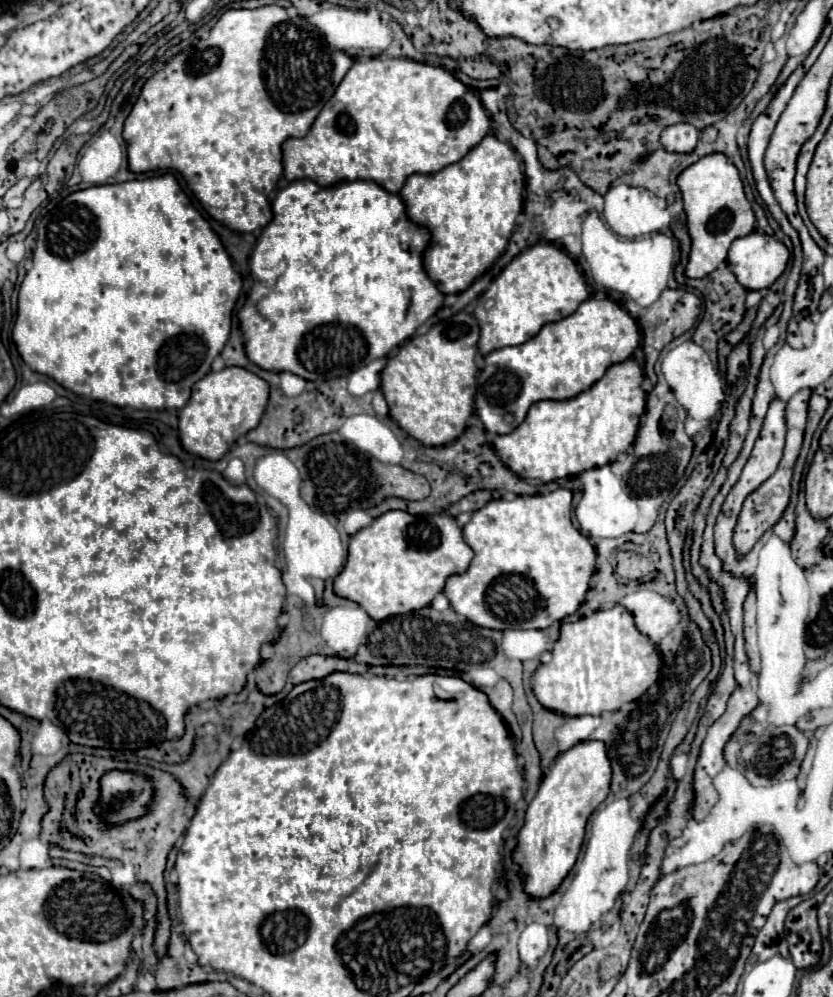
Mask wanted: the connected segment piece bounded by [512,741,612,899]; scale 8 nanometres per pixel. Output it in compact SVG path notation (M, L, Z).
M602 741L576 743L562 753L556 765L546 773L536 797L526 809L524 825L518 831L516 847L512 851L512 861L524 875L526 895L544 899L566 879L578 859L586 821L610 791L610 777L612 769Z

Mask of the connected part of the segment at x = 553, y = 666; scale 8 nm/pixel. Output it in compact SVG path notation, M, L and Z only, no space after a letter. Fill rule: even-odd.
M614 605L606 611L596 611L594 615L582 617L574 623L564 623L560 627L560 637L550 653L552 659L548 663L542 663L532 677L532 691L546 709L572 717L616 711L622 703L638 699L656 681L662 665L658 647L636 629L634 617L622 605Z

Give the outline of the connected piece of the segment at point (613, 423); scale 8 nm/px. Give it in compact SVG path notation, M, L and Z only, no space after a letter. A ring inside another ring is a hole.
M626 359L622 363L612 365L606 375L596 381L590 389L582 391L580 395L572 397L572 399L562 399L562 401L538 401L530 407L526 419L508 435L496 435L494 437L494 449L498 453L498 457L518 475L524 479L540 479L544 483L548 481L556 481L562 477L574 477L582 471L588 471L592 467L604 467L612 461L616 461L616 457L620 453L626 453L628 447L632 445L636 431L638 431L638 423L640 423L640 415L644 413L644 405L646 405L646 393L642 389L642 371L636 365L634 359Z

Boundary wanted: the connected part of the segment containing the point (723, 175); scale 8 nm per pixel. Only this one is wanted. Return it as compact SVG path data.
M712 153L690 165L676 177L676 185L682 193L688 235L692 239L692 249L684 273L690 279L702 279L726 261L730 243L734 239L746 237L754 231L756 219L744 195L738 169L724 153Z

